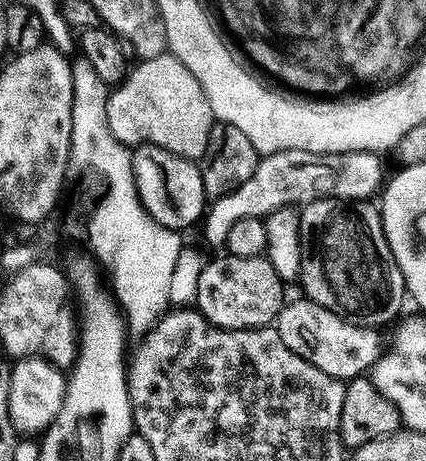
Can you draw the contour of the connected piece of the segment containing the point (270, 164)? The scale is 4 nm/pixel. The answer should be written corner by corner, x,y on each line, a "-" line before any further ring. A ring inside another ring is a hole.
286,149
265,155
257,162
250,181
242,181
238,189
226,193
221,199
211,200
202,219
204,239
212,247
224,247
226,235
242,217
259,219
283,207
303,208
305,203
319,199
341,201
368,201
372,194
385,186
384,163
374,151
340,151
336,155
310,153
302,149

